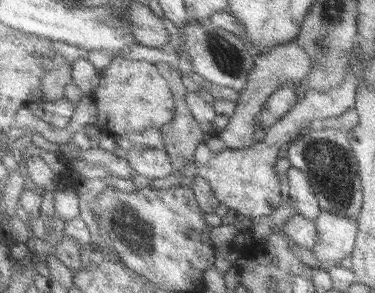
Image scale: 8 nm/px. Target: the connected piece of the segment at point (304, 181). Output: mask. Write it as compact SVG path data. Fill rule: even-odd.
M291 167L288 172L289 197L294 202L297 215L316 221L323 210L310 179L305 171Z

